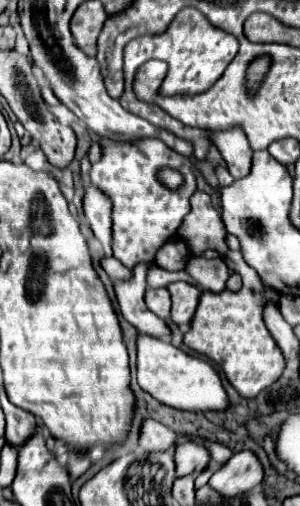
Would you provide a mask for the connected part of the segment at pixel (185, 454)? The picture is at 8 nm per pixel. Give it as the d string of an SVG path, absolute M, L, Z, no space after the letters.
M194 441L178 443L176 453L174 453L174 463L176 463L176 475L178 477L198 475L208 467L210 453L204 445L194 443Z

